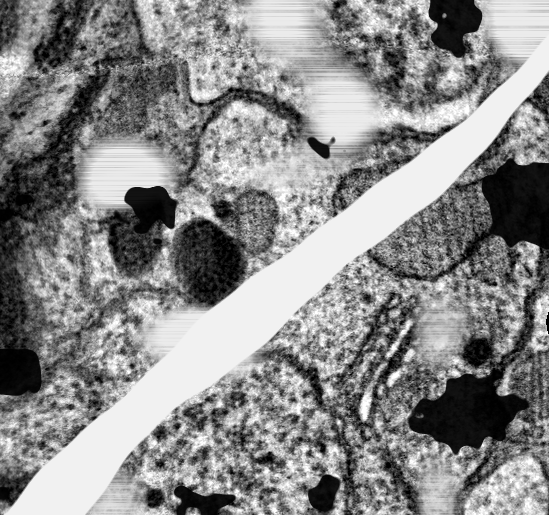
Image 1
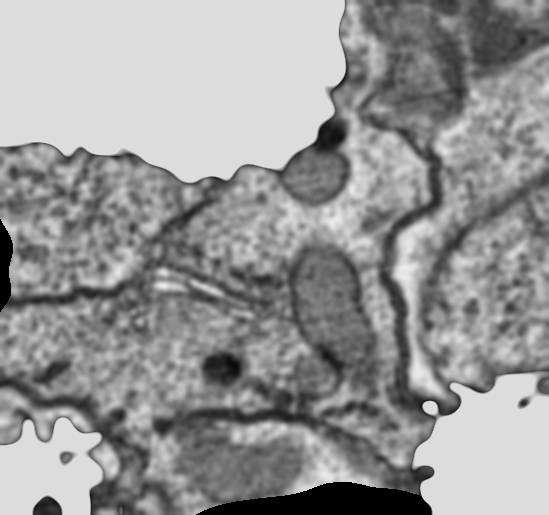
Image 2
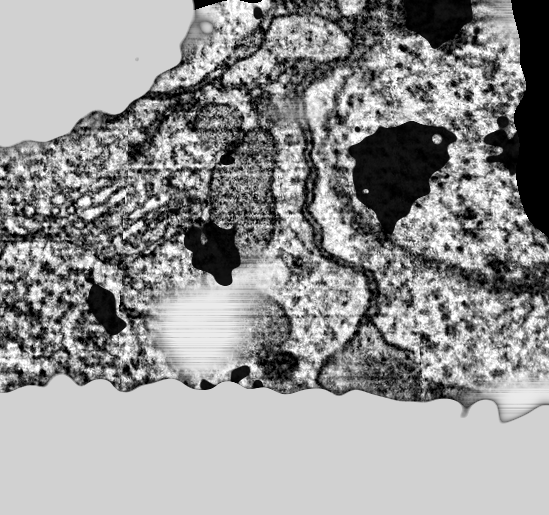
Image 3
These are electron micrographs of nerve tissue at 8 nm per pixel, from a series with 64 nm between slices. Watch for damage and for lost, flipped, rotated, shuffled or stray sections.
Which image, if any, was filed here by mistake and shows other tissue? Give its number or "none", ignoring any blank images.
none

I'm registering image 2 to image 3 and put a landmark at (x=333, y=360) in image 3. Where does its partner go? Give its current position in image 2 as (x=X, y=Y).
(x=385, y=122)

